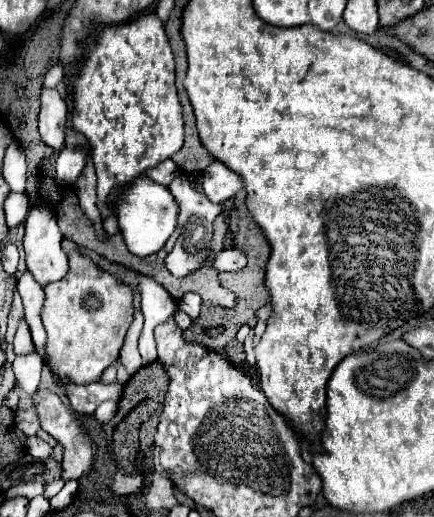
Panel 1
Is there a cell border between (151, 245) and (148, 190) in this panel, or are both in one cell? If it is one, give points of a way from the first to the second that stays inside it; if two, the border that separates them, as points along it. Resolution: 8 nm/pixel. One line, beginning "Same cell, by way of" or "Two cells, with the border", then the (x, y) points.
Same cell, by way of (147, 234), (141, 212)

